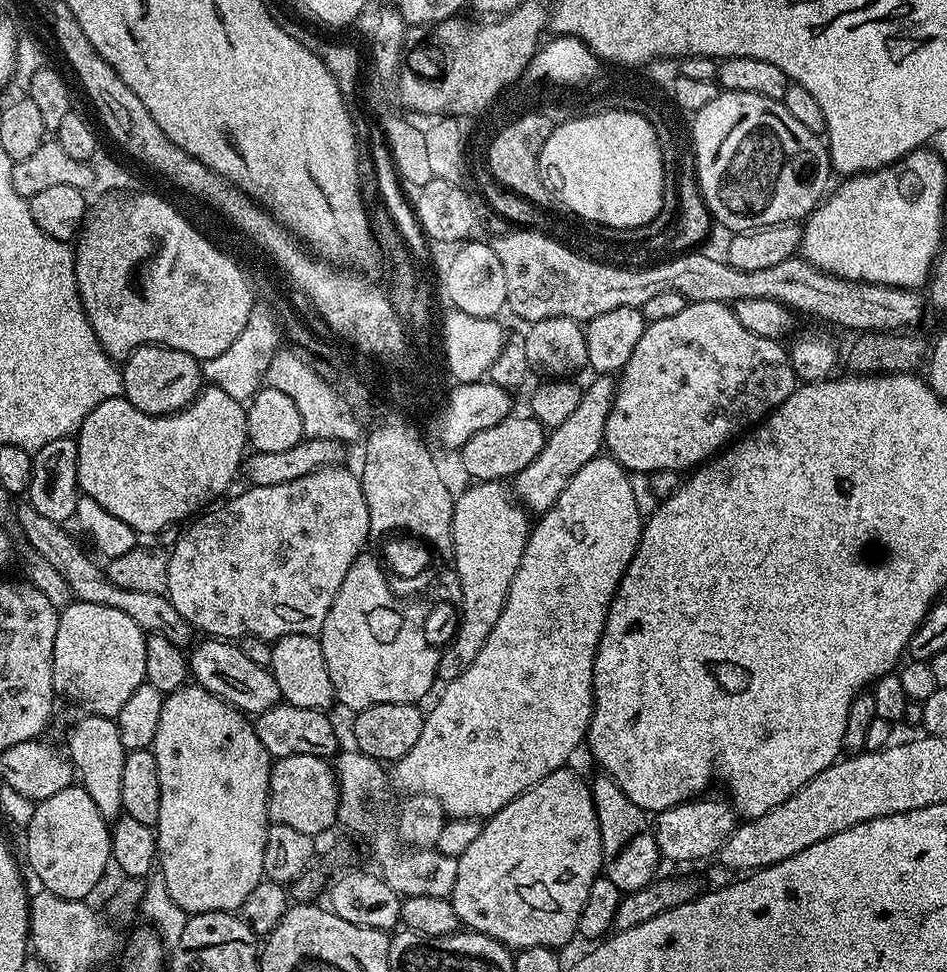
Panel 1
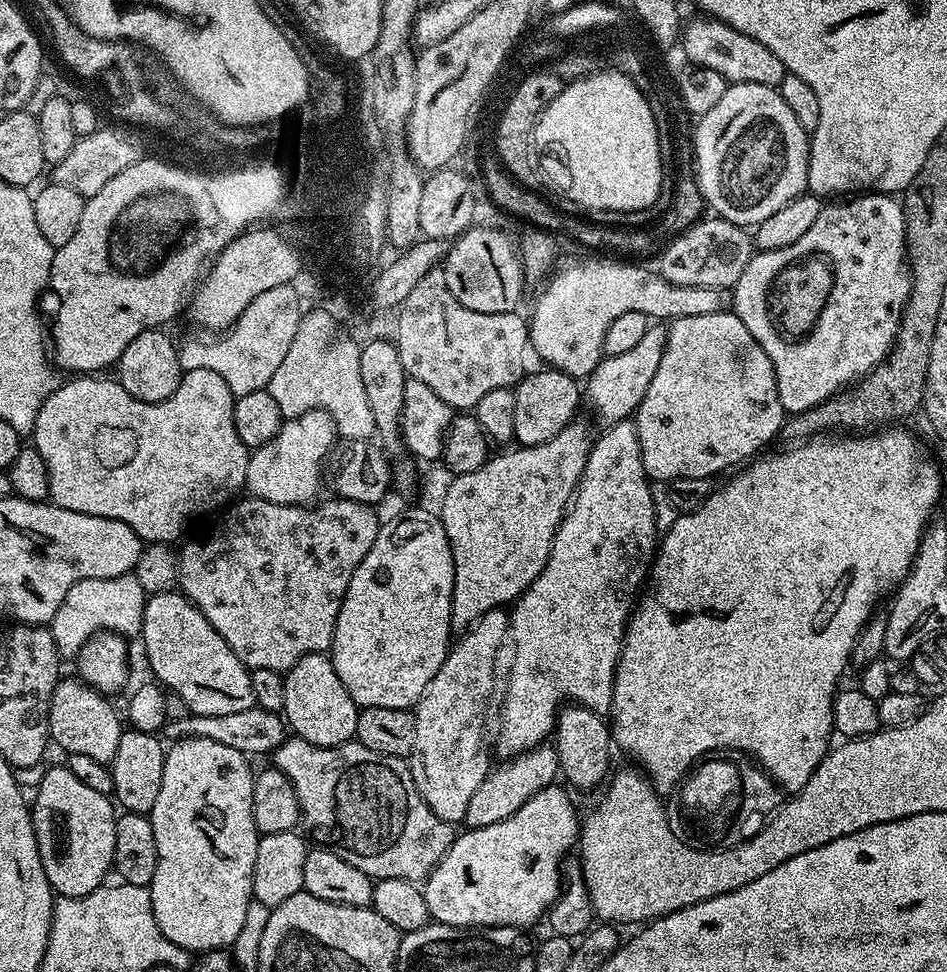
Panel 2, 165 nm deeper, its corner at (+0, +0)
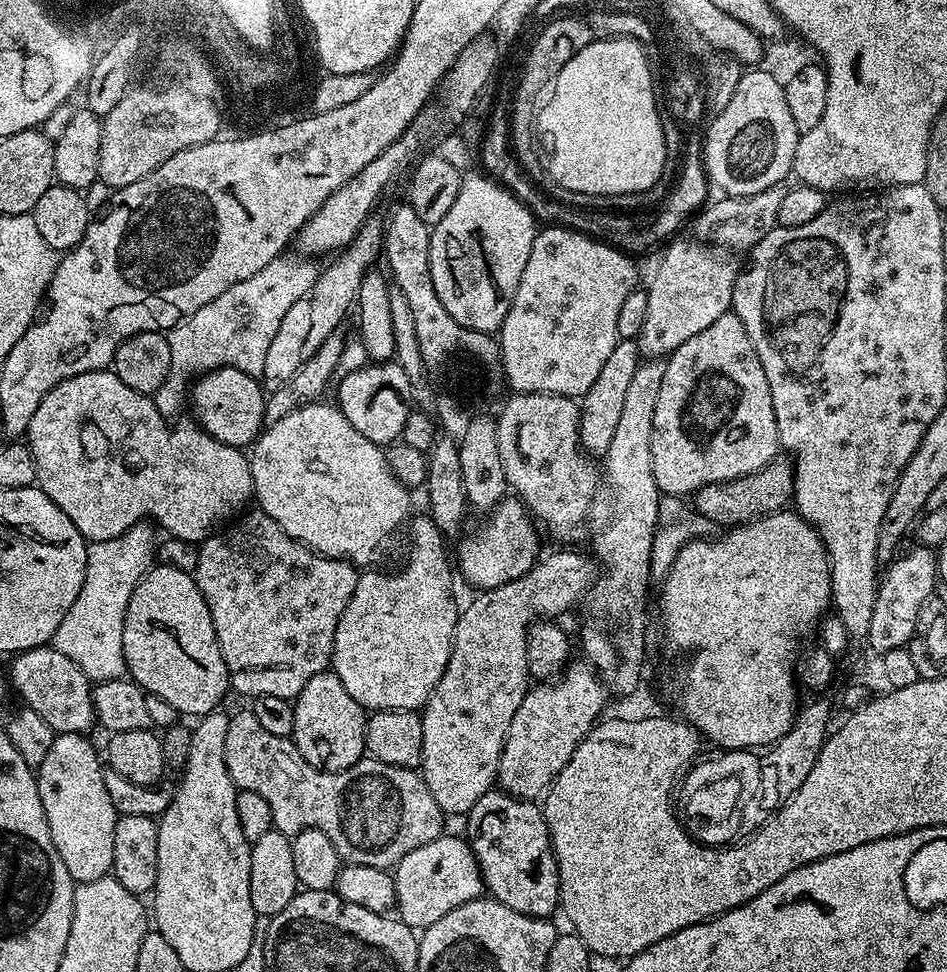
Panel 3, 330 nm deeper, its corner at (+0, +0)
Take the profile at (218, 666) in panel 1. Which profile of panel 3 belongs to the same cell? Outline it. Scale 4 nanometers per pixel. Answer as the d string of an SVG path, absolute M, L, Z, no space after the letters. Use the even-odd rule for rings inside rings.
M162 563L149 568L134 586L130 606L126 606L122 650L127 675L147 695L170 702L181 717L213 715L224 695L229 695L228 671L214 634L214 622L191 572Z

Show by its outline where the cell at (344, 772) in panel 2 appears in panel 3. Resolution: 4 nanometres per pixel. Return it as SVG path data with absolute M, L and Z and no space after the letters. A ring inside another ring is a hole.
M244 710L229 719L224 757L226 770L239 791L257 792L262 794L262 798L266 798L275 831L291 838L307 828L322 830L322 834L326 834L326 838L334 842L334 850L338 850L341 861L349 864L391 869L399 860L406 858L410 850L426 846L428 840L436 840L445 831L445 813L440 811L438 802L434 802L434 794L430 794L419 771L390 766L386 762L371 758L361 758L346 770L322 772L310 766L306 758L302 758L302 754L289 737L275 736L267 730L262 730L258 718L254 718L250 710Z

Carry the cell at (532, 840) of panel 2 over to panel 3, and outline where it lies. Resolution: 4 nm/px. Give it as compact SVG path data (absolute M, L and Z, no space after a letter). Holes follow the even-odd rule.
M441 834L436 840L428 840L426 846L410 850L394 866L396 877L396 906L398 919L413 930L423 930L434 926L438 918L458 910L471 900L479 900L485 895L484 879L472 853L471 843L463 835Z

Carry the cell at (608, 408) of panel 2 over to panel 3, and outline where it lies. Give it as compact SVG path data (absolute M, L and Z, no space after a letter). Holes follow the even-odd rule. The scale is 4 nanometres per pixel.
M673 239L663 249L664 257L652 276L652 285L646 288L646 322L642 322L638 343L641 357L649 360L671 356L686 338L702 334L706 326L718 322L718 318L725 316L732 307L738 275L735 262L727 260L732 258L703 242L680 239Z

